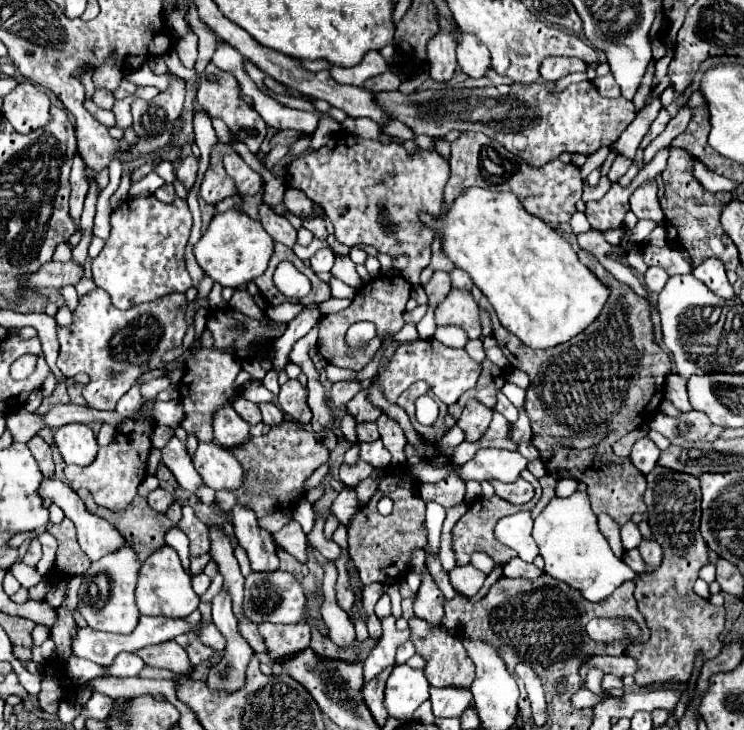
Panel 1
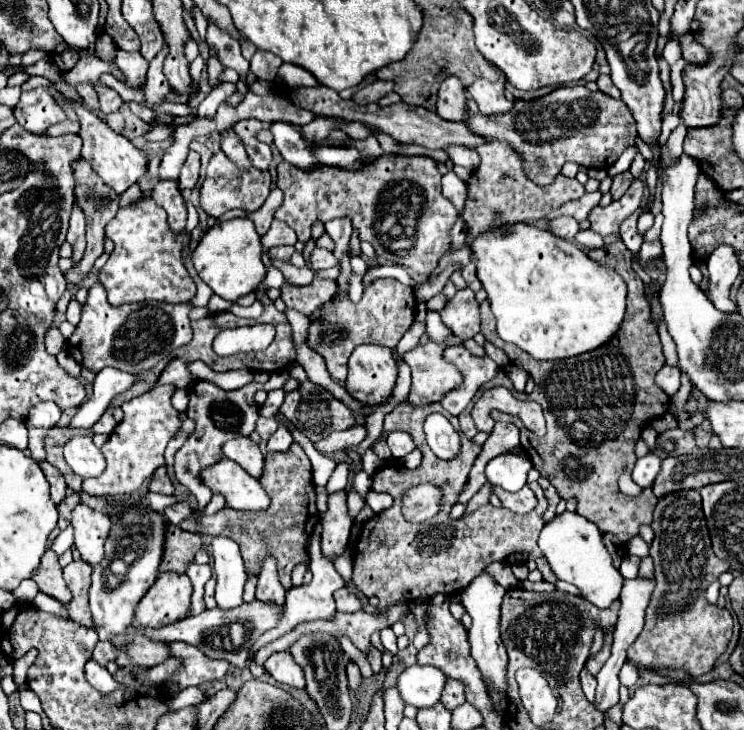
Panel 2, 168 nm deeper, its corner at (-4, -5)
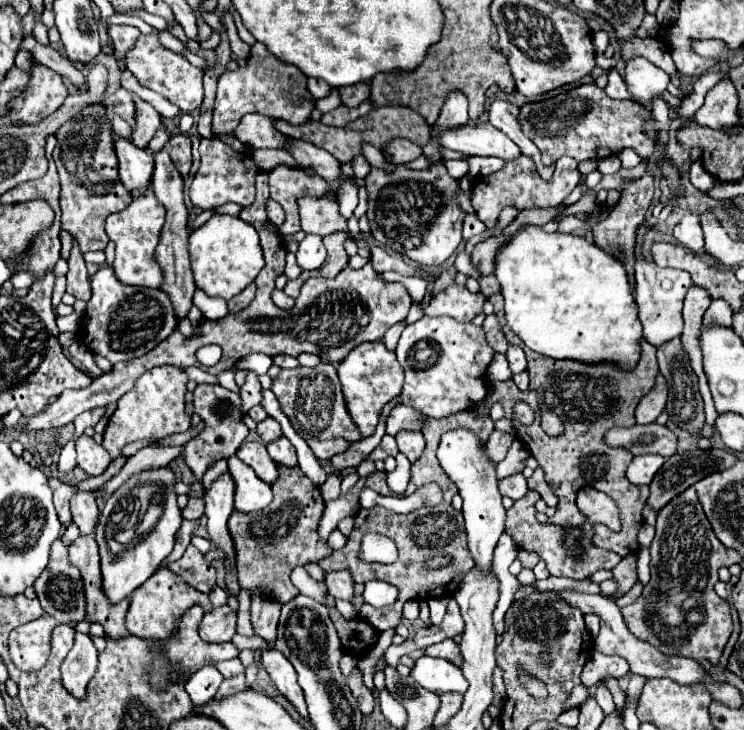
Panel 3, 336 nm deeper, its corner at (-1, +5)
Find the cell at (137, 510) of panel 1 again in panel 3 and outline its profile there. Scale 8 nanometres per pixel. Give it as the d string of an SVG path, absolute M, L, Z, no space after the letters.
M192 545L186 549L182 559L170 563L168 567L176 575L180 575L184 581L188 581L188 585L192 585L194 589L198 589L202 593L210 593L214 589L214 585L216 585L216 569Z

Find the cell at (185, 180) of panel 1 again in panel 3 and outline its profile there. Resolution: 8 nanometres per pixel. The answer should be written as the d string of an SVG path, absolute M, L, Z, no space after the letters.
M178 133L178 135L172 135L170 137L170 143L168 143L168 151L170 151L170 157L176 165L176 169L186 177L188 171L190 171L190 165L192 165L192 143L186 135Z

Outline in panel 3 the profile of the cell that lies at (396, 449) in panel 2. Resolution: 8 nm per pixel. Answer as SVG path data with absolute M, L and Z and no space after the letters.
M402 431L402 433L398 433L396 441L398 441L398 447L400 447L400 453L404 453L410 463L414 463L422 455L422 451L426 447L426 441L424 441L422 433Z

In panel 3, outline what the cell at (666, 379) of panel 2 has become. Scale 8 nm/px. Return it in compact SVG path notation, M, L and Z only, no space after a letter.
M662 375L656 377L656 385L644 395L636 407L636 423L652 423L664 411L668 399L668 386Z

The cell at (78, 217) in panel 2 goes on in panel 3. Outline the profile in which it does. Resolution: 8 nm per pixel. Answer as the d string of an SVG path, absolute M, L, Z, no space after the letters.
M74 243L68 265L70 265L70 271L66 275L66 279L68 279L68 289L66 291L70 295L74 295L76 299L88 301L90 299L90 275L86 271L86 263L84 263L84 257L78 249L78 243Z

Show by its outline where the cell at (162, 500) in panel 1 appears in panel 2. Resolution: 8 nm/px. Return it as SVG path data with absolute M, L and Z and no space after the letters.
M179 501L179 503L175 503L175 505L171 505L171 507L167 507L165 511L163 511L163 515L165 515L165 519L169 519L173 525L179 525L187 515L191 515L193 511L191 511L191 507L189 507L189 503L185 503L185 501Z

